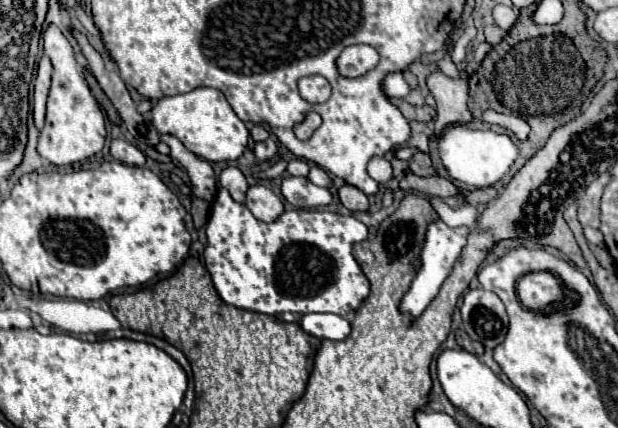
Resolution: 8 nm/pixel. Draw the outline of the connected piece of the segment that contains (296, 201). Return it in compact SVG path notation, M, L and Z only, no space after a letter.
M285 177L281 181L283 197L301 209L325 207L333 203L333 193L327 187L313 185L307 177Z

